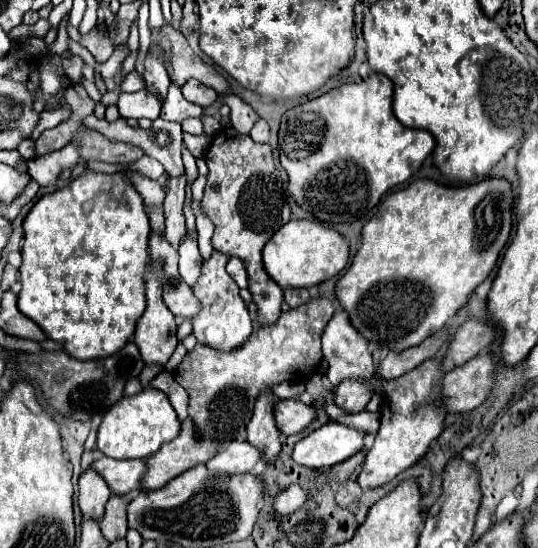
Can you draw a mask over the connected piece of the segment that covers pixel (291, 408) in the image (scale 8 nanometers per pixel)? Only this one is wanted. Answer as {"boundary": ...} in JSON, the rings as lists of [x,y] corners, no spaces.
{"boundary":[[[279,400],[275,404],[275,420],[281,434],[291,436],[303,432],[317,418],[317,410],[313,406],[303,404],[301,400]]]}

